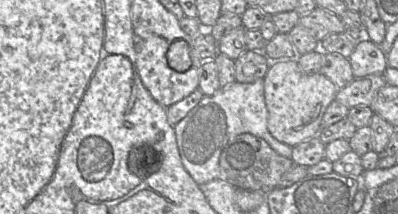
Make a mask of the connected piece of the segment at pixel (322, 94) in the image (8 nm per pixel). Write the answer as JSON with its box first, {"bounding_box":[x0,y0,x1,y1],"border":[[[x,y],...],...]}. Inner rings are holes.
{"bounding_box":[263,58,339,147],"border":[[[297,58],[270,61],[271,65],[263,78],[268,130],[278,141],[294,147],[318,135],[323,115],[335,100],[339,88],[321,73],[303,73],[299,69]]]}

